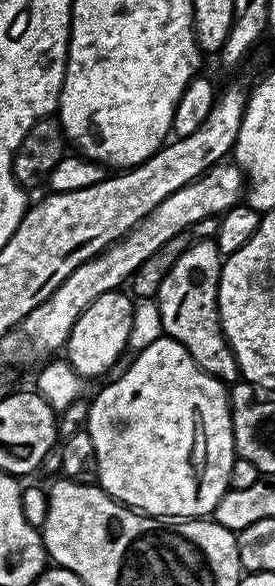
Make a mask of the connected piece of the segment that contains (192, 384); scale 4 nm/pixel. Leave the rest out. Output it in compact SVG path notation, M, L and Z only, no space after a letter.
M161 336L154 340L146 349L135 355L136 359L113 380L109 386L104 386L96 394L92 407L88 410L88 423L86 429L90 440L93 441L94 456L96 457L95 481L101 486L115 502L121 502L132 510L138 510L141 514L148 514L151 518L163 518L175 520L178 518L208 518L215 515L218 500L230 488L230 468L237 460L236 445L232 435L232 406L228 402L228 394L225 383L219 382L214 376L210 376L198 364L194 364L194 356L178 344L178 340Z

